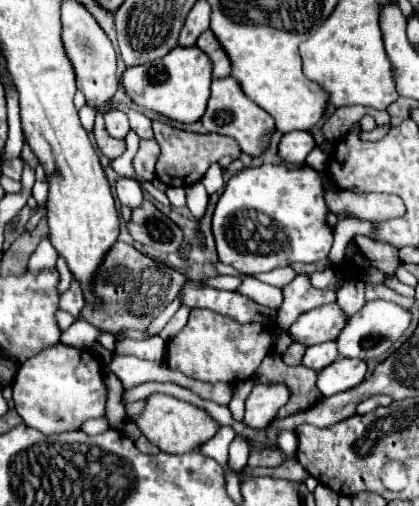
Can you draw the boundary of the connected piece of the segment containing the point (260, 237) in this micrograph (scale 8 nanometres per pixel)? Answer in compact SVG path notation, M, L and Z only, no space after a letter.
M262 164L256 168L244 168L228 180L226 190L214 210L212 232L216 238L218 258L222 264L230 264L248 276L270 272L278 266L288 266L294 262L318 262L328 256L332 246L332 228L326 218L328 212L322 178L310 166L290 168L286 164Z

